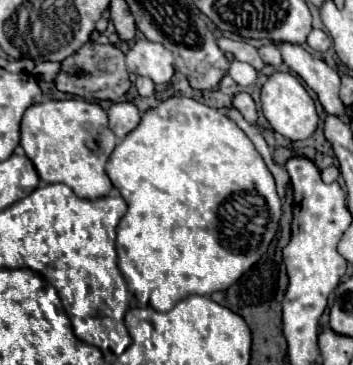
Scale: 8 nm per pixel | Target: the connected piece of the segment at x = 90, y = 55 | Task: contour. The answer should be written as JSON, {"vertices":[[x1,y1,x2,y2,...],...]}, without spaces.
{"vertices":[[87,42,83,44,73,56,63,60,63,68,55,80,61,92,69,92,81,98,97,98,97,100,117,100,121,98,129,86,129,72,125,66,125,54,115,48,113,44,97,44]]}

